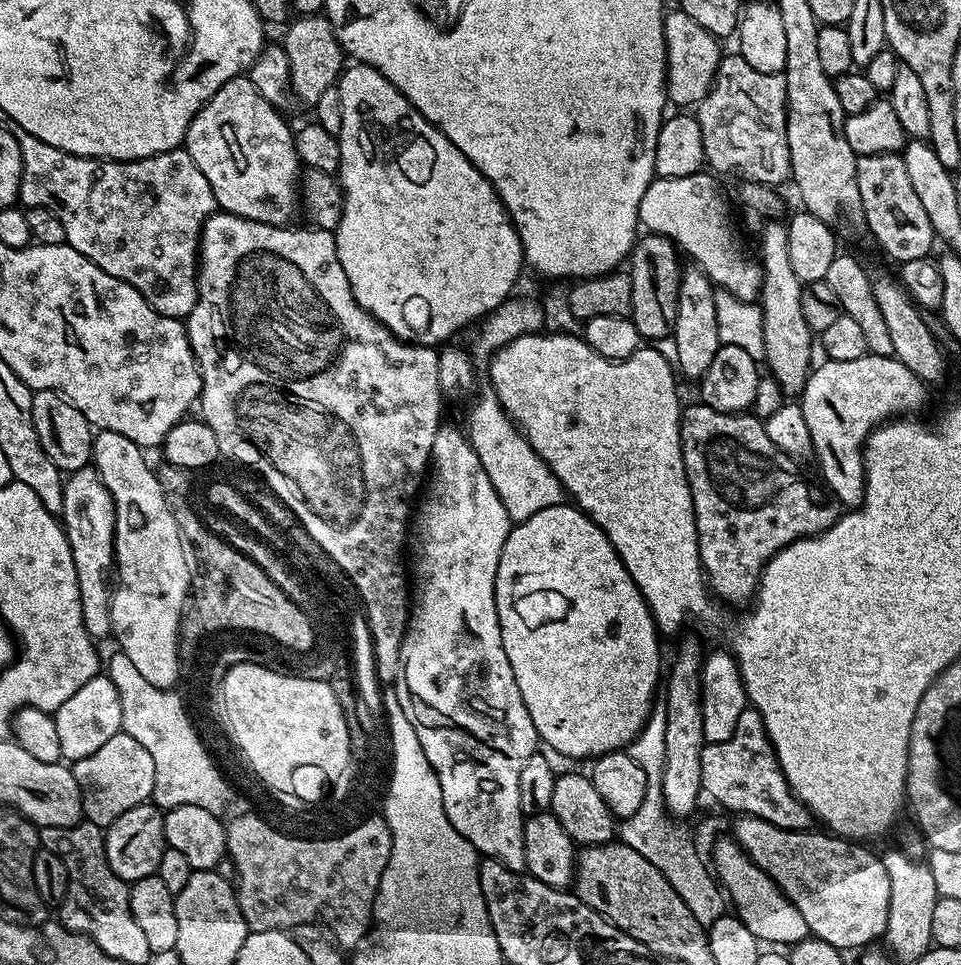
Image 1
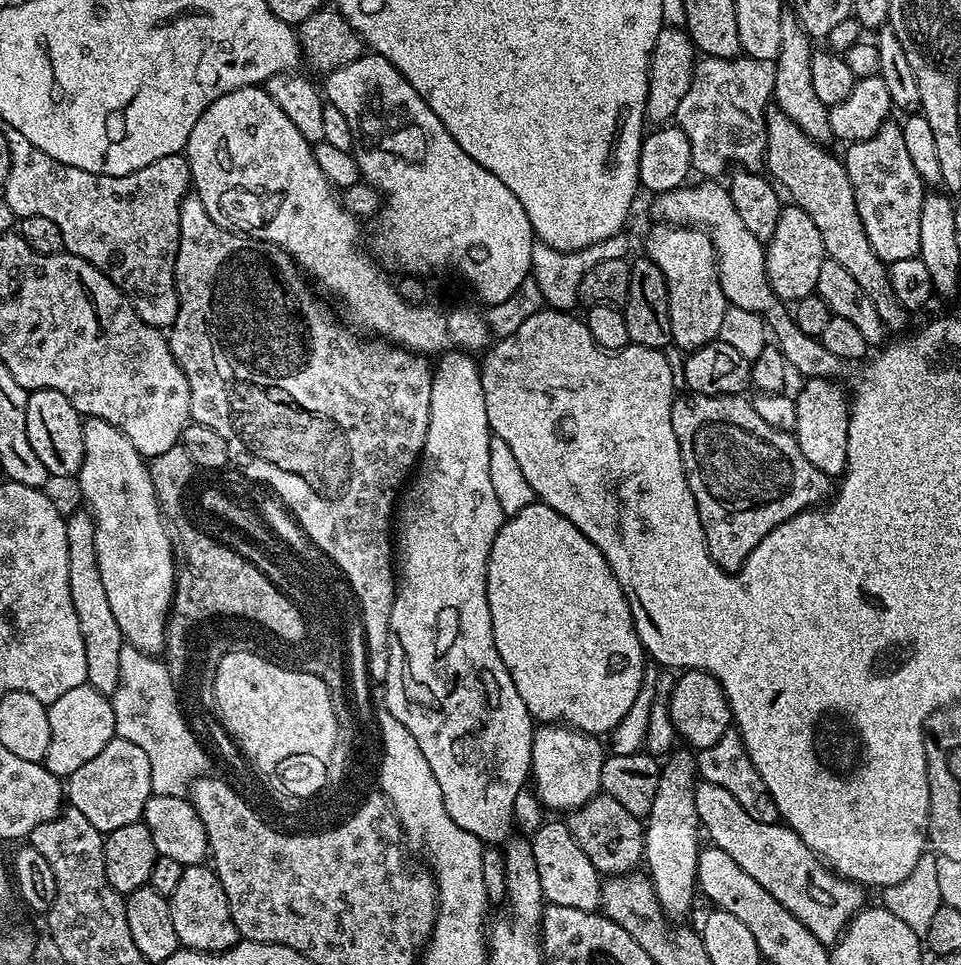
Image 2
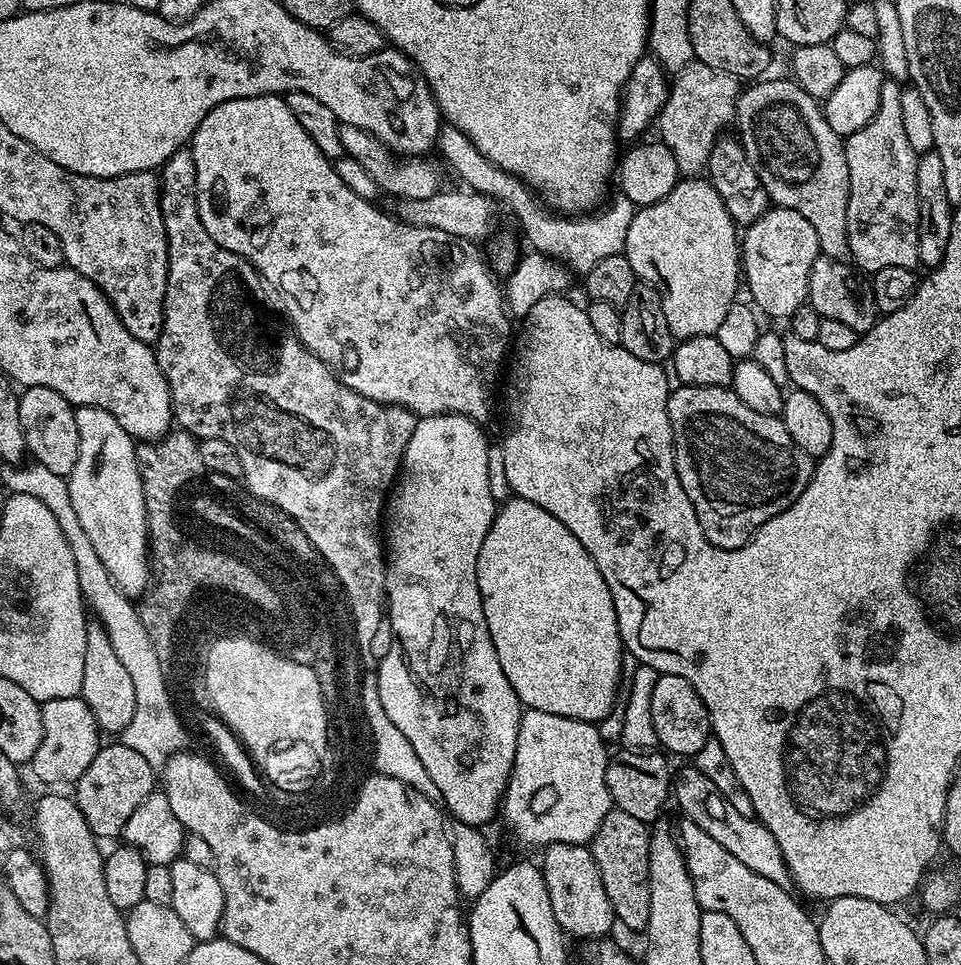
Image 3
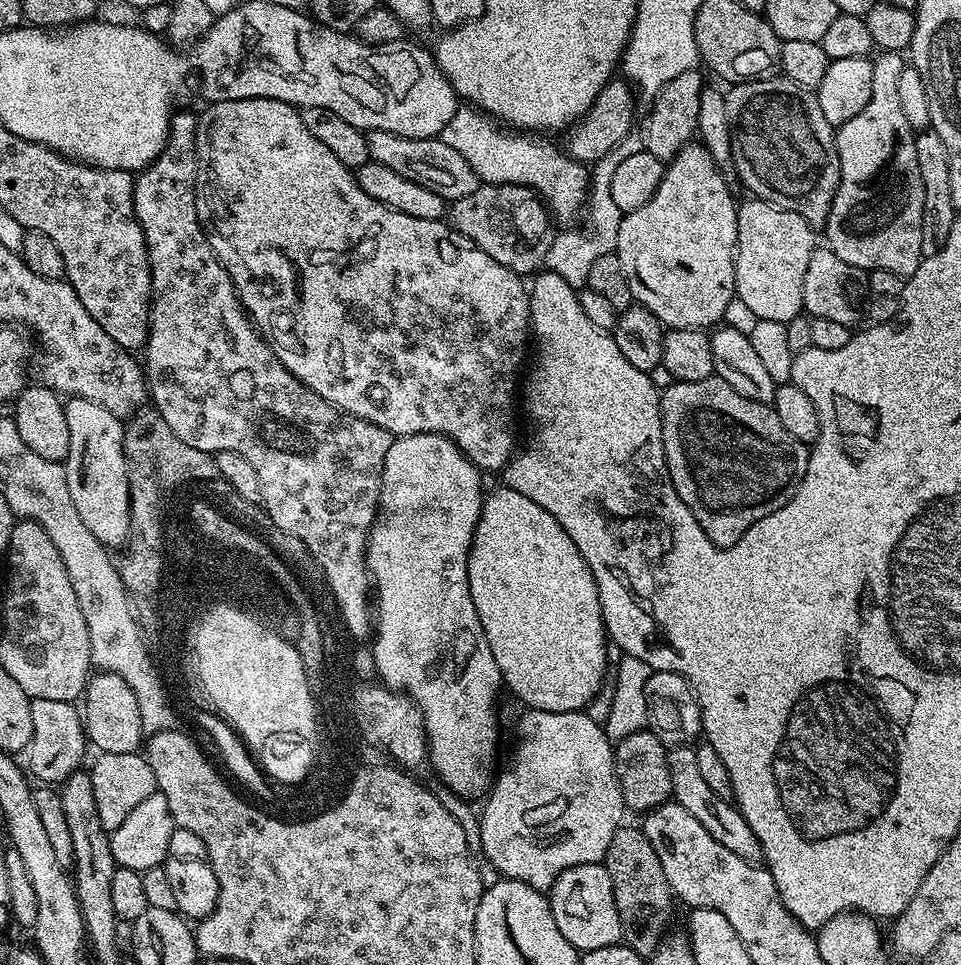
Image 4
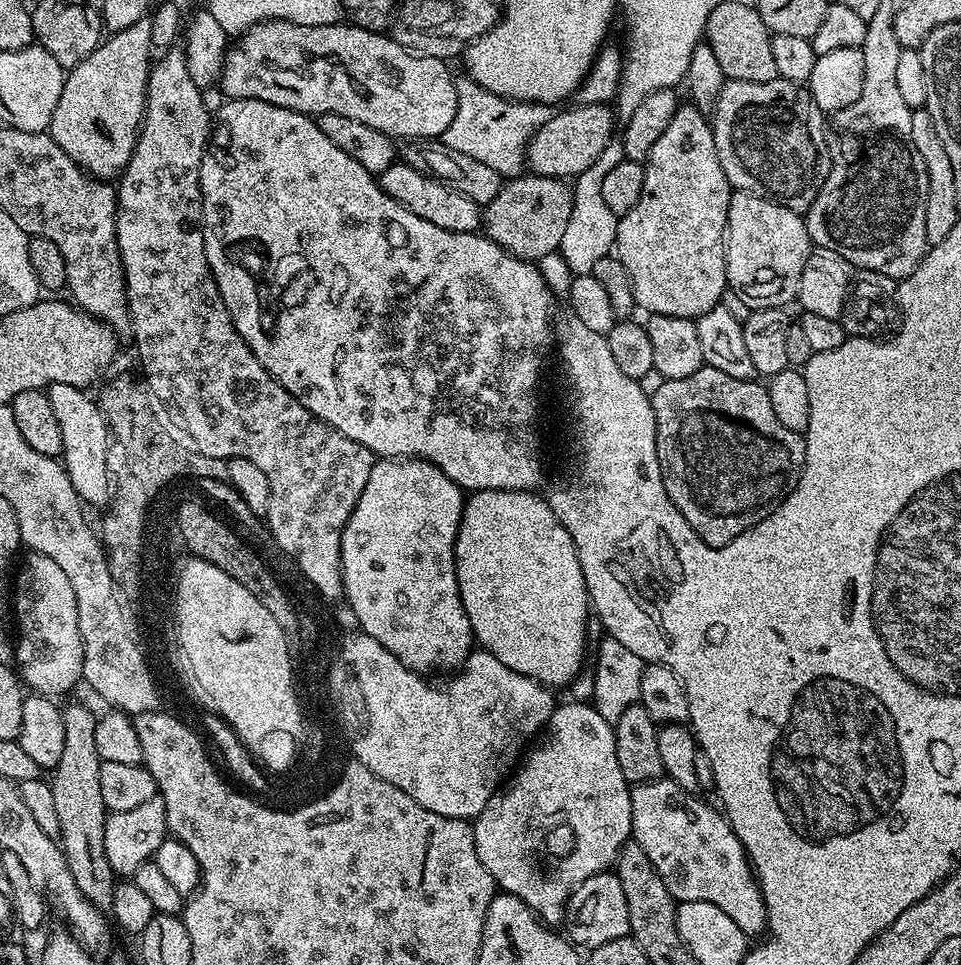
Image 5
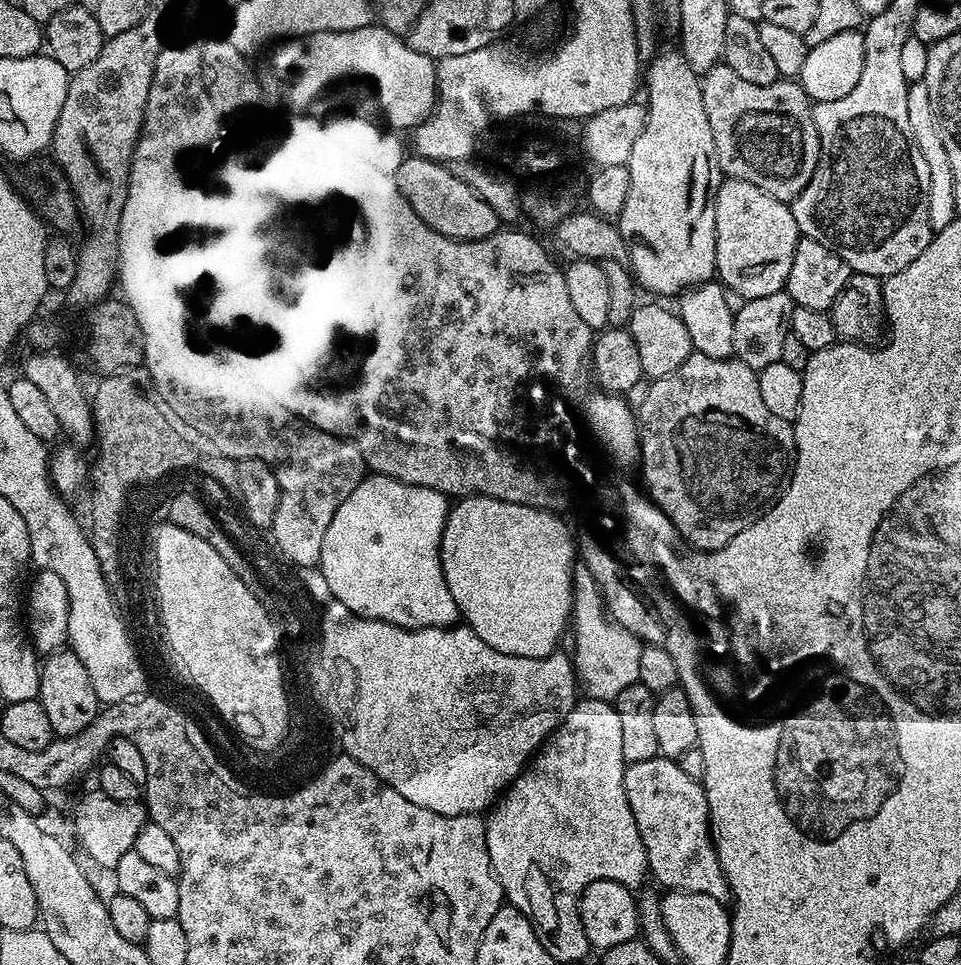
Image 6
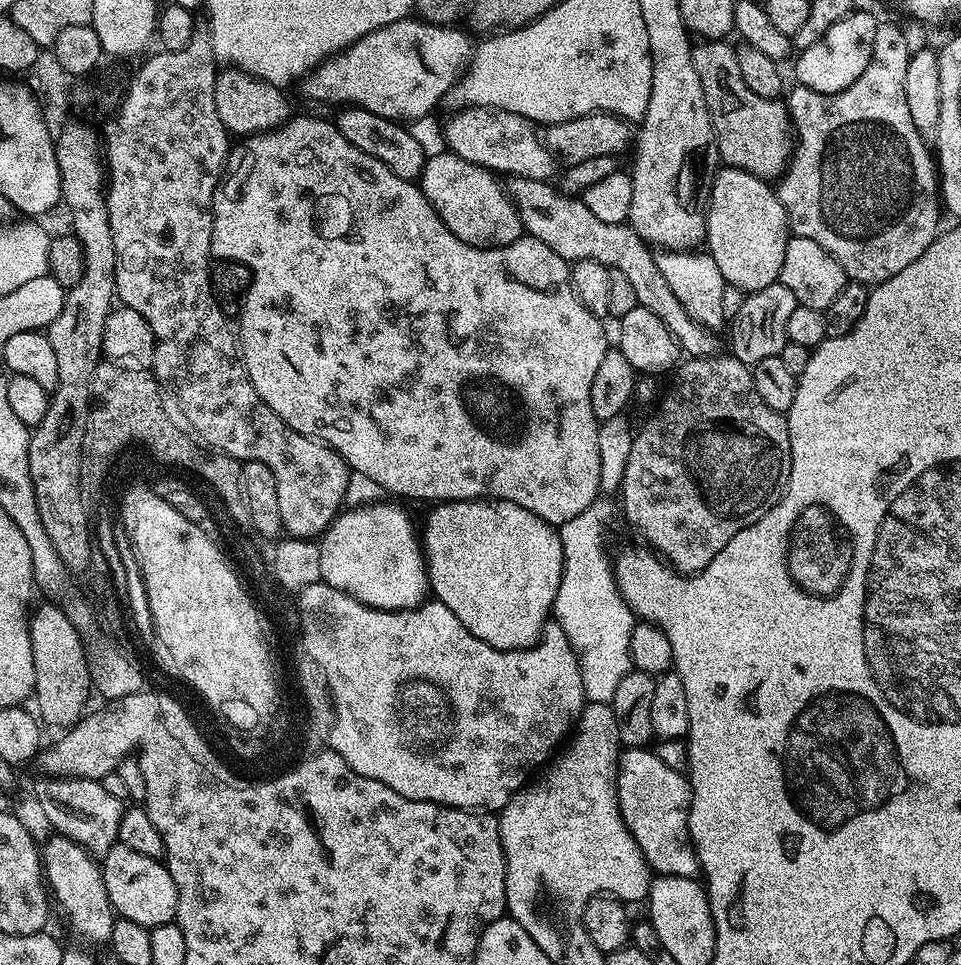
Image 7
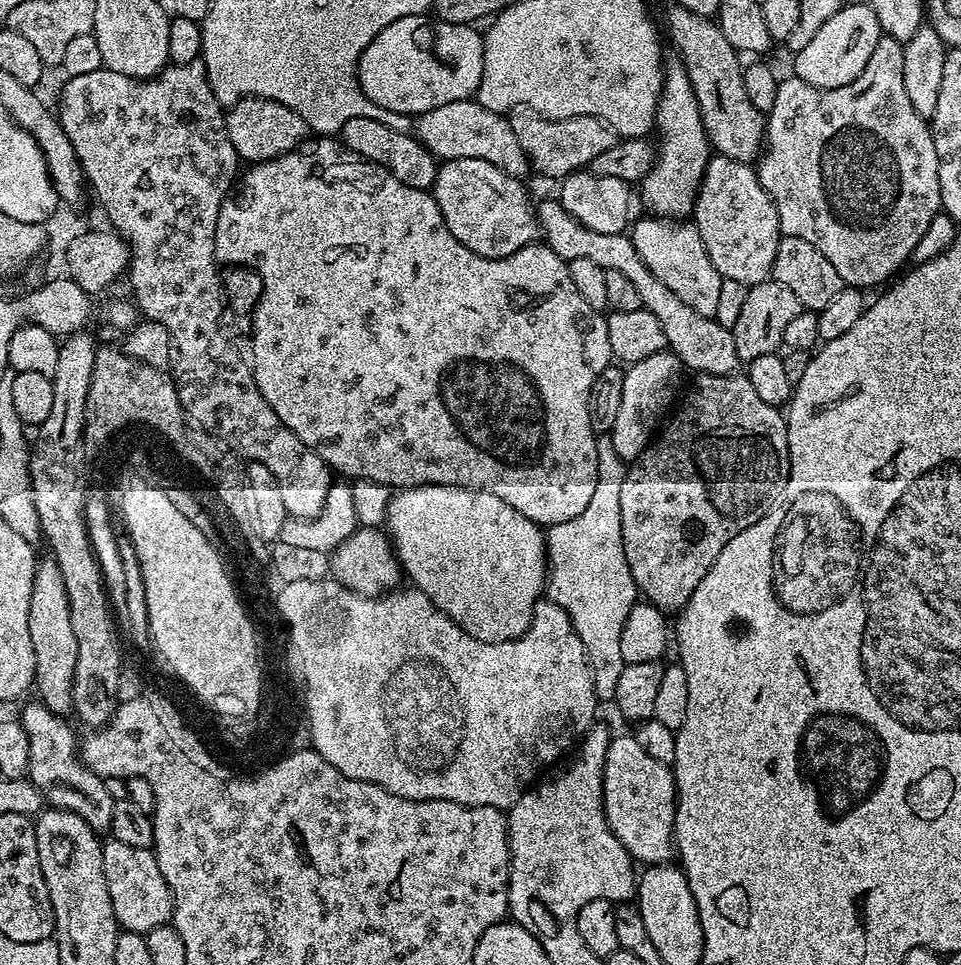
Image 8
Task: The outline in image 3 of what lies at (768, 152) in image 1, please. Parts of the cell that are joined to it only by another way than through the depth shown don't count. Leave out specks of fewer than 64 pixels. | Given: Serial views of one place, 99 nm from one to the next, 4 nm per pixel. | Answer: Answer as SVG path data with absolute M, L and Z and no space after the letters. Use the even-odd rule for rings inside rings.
M695 58L675 73L658 117L659 139L672 151L685 177L695 177L707 169L710 150L724 130L720 128L727 124L729 127L736 119L736 99L741 91L742 84L737 77L714 70L714 66L706 66Z

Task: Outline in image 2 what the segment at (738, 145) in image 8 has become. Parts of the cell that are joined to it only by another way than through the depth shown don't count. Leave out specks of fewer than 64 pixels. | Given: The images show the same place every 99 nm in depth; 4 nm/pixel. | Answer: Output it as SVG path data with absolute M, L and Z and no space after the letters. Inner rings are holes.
M776 106L769 107L764 117L764 127L764 164L767 175L783 189L786 196L788 191L788 196L792 199L789 201L795 207L810 214L810 222L814 222L814 226L818 226L818 234L822 234L825 257L850 270L854 282L858 282L858 286L866 290L866 298L874 302L874 310L878 310L885 329L889 333L896 332L892 334L903 333L907 329L904 327L910 320L910 313L901 306L898 298L894 298L894 290L890 290L888 264L880 260L878 254L874 254L874 248L866 238L866 230L862 226L862 218L858 218L854 190L850 186L843 159L839 155L831 156L823 143L811 140Z

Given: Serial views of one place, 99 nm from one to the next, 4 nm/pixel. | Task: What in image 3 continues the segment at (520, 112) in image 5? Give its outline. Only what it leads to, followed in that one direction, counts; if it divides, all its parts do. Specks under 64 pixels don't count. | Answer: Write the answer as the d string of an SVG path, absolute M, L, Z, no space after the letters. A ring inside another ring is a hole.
M445 123L441 127L440 133L436 135L435 149L444 158L443 163L448 163L456 171L457 178L464 183L461 185L473 192L480 192L483 196L490 196L501 205L506 204L516 212L520 228L524 231L525 238L532 243L531 247L550 259L559 261L573 273L587 274L594 270L594 266L598 266L598 262L602 262L602 258L623 253L630 222L638 211L637 205L632 204L630 198L616 194L612 201L609 199L603 205L604 212L596 210L591 214L561 214L549 207L523 180L490 162L490 158L486 158L482 150L478 150L478 146L474 146L474 142L470 142L470 138L466 138L466 134L462 134L462 130L454 125Z

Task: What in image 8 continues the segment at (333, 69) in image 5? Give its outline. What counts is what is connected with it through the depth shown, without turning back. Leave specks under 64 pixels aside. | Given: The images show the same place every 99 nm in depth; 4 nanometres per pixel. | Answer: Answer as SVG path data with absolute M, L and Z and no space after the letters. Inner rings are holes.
M427 15L398 18L398 22L390 22L366 46L358 65L360 88L378 106L387 112L397 112L409 118L419 117L421 112L429 112L438 106L446 106L446 102L458 102L475 97L482 82L484 70L484 37L471 24L451 24L445 20L428 21Z

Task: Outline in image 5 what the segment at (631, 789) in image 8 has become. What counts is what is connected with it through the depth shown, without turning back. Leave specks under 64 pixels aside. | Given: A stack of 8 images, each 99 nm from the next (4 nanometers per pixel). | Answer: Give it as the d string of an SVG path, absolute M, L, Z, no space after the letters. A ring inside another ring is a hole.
M667 778L635 785L631 839L646 850L646 858L654 862L654 870L666 882L666 890L670 890L673 900L710 902L726 913L745 936L763 937L769 914L742 842L728 825L723 811L712 809L698 797Z

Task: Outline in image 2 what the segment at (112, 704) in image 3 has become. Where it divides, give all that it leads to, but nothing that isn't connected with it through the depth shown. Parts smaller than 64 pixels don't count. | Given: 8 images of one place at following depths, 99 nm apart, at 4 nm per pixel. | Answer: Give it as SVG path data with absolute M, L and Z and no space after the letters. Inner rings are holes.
M81 510L72 517L67 517L66 542L70 554L70 598L74 601L74 614L78 614L78 630L82 630L86 646L86 683L94 690L112 694L120 684L118 654L126 647L126 641L122 630L118 630L114 610L110 610L106 586L102 586L96 553L96 523L92 520L91 512Z

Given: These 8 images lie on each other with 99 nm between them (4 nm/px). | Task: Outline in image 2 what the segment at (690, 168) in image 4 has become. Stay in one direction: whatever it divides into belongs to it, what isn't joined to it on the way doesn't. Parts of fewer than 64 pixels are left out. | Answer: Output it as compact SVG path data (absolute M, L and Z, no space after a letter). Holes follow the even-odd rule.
M657 223L648 232L644 248L647 259L652 260L662 270L668 287L668 329L672 332L672 344L681 350L695 350L717 339L722 330L722 318L730 306L719 285L719 272L716 269L716 251L711 238L698 227L673 227Z

